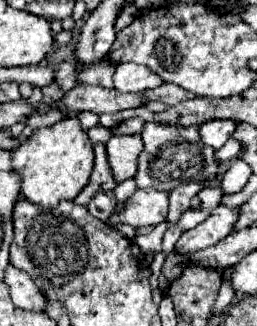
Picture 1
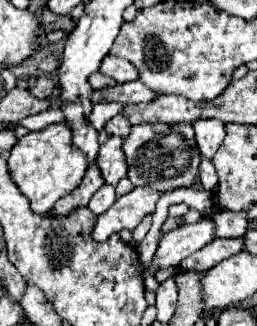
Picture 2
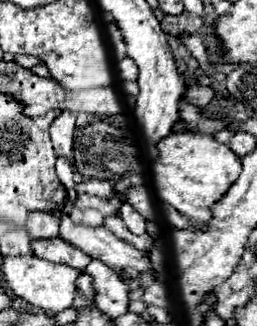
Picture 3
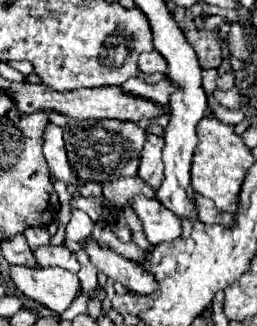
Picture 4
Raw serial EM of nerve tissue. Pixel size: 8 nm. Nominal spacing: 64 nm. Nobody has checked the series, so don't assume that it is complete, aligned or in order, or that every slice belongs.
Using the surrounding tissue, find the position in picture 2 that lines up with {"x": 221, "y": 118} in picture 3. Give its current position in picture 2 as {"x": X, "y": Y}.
{"x": 20, "y": 114}

